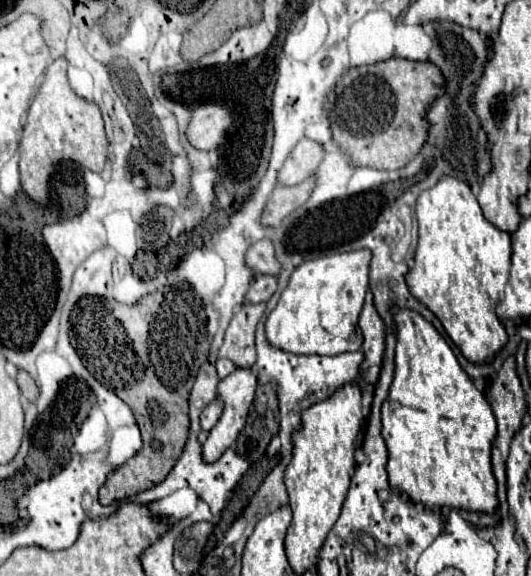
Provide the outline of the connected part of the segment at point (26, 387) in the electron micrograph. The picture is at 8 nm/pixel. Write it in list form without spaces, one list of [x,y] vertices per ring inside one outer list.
[[[19,369],[19,373],[17,373],[17,385],[19,385],[19,389],[21,389],[21,393],[23,393],[25,399],[29,399],[29,401],[35,401],[37,399],[39,389],[35,385],[35,379],[27,371]]]

